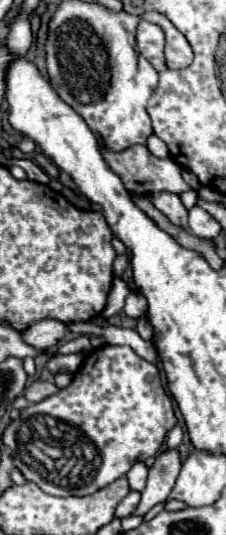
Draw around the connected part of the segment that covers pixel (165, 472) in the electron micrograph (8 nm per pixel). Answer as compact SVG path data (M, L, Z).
M164 451L158 455L158 461L154 463L154 469L148 471L148 483L142 491L142 501L136 507L134 515L144 515L154 505L164 503L176 483L176 477L180 473L182 461L178 457L178 451Z

